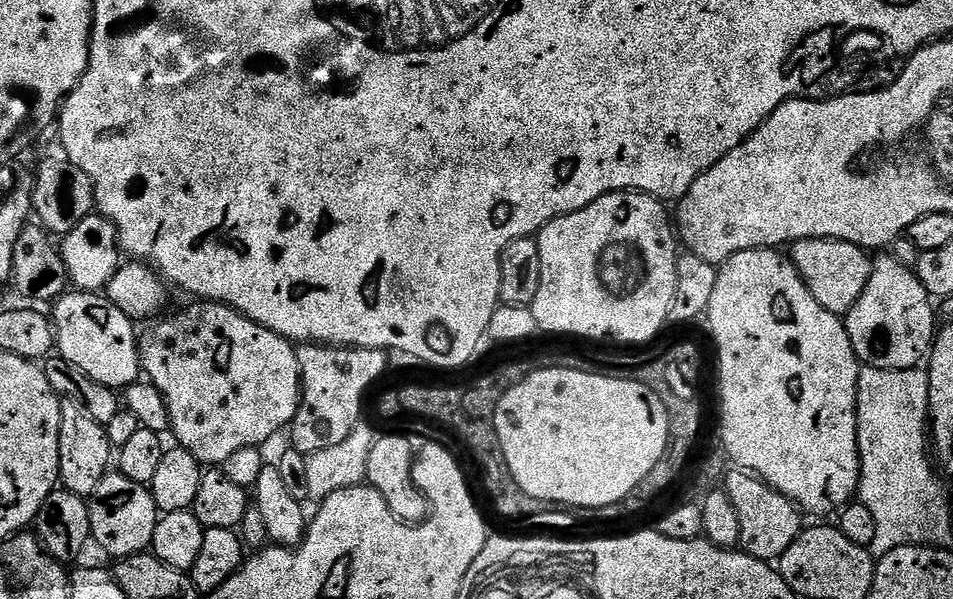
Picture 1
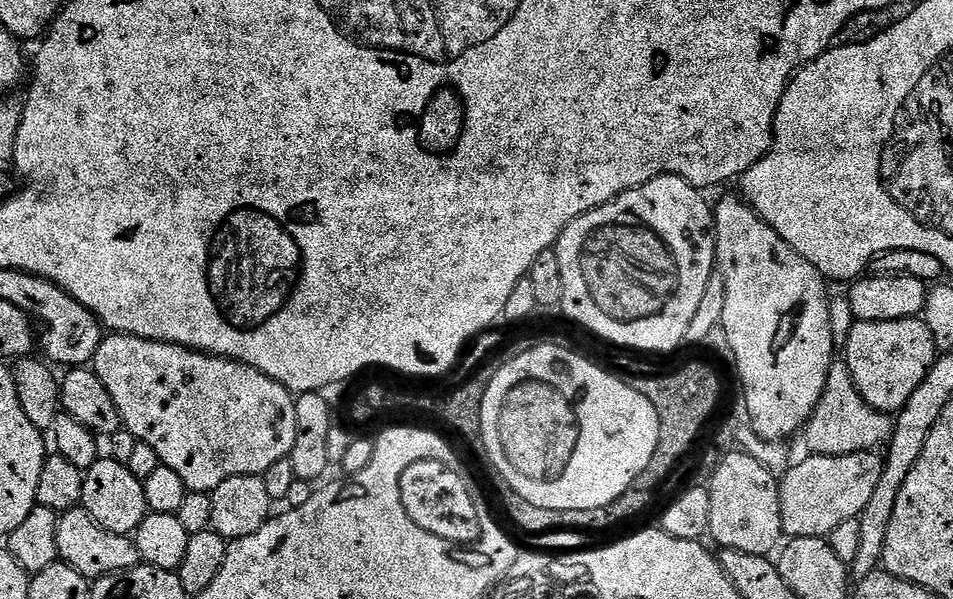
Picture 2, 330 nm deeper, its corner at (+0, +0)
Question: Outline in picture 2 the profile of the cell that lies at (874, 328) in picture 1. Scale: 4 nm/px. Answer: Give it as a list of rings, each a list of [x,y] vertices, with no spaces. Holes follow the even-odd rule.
[[[920,318],[894,322],[856,320],[848,335],[848,341],[842,346],[842,359],[848,365],[858,394],[862,394],[862,398],[870,406],[874,406],[874,410],[889,414],[899,414],[906,406],[906,402],[910,402],[910,394],[914,394],[914,390],[922,386],[922,378],[926,378],[926,374],[934,366],[937,358],[935,340],[923,319]]]

